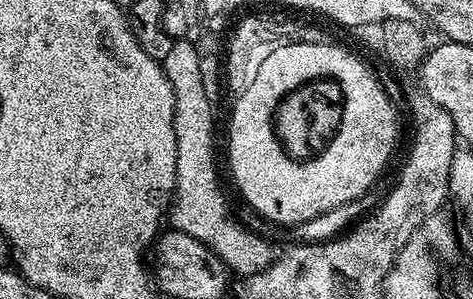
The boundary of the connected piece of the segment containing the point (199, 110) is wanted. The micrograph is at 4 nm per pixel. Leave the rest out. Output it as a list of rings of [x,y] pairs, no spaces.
[[[192,39],[174,40],[171,46],[171,58],[166,58],[163,67],[167,78],[173,87],[175,94],[175,142],[177,143],[177,184],[171,193],[171,207],[167,212],[167,220],[176,231],[183,234],[191,234],[199,242],[203,242],[220,258],[230,273],[238,277],[247,274],[257,274],[275,259],[274,245],[257,237],[254,232],[248,232],[237,228],[226,215],[226,210],[222,207],[221,196],[216,192],[216,185],[213,181],[212,165],[210,164],[208,125],[206,123],[206,92],[202,91],[201,84],[203,74],[199,74],[199,54],[196,43]]]

